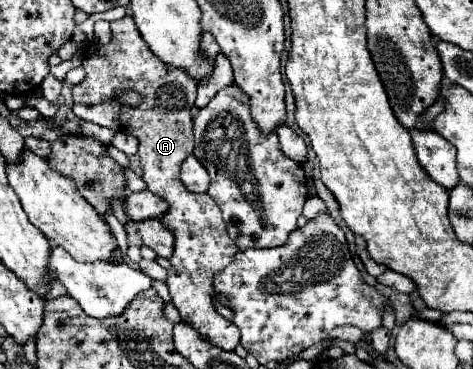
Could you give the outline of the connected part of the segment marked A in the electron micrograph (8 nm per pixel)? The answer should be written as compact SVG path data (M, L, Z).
M122 17L110 21L112 39L108 45L92 43L84 51L84 71L86 77L82 83L72 87L74 103L98 105L116 101L120 91L136 91L142 95L142 105L138 109L126 109L120 105L120 131L134 135L140 141L138 155L142 163L142 179L148 189L162 197L170 209L162 217L162 225L174 235L174 253L170 257L166 285L174 307L180 311L182 321L194 325L202 337L212 345L222 347L224 351L234 351L240 343L238 327L232 321L226 321L212 303L214 293L214 275L220 273L232 259L238 247L226 233L220 209L214 199L208 195L190 193L180 181L182 161L192 155L194 137L192 137L192 107L196 99L196 83L190 81L190 75L184 69L166 65L142 41L138 27L132 17Z

